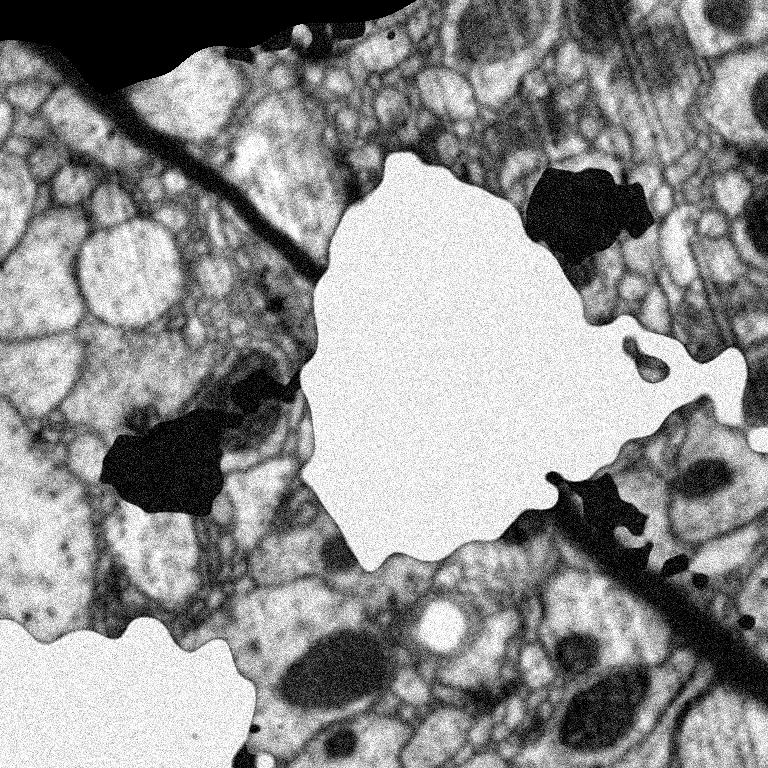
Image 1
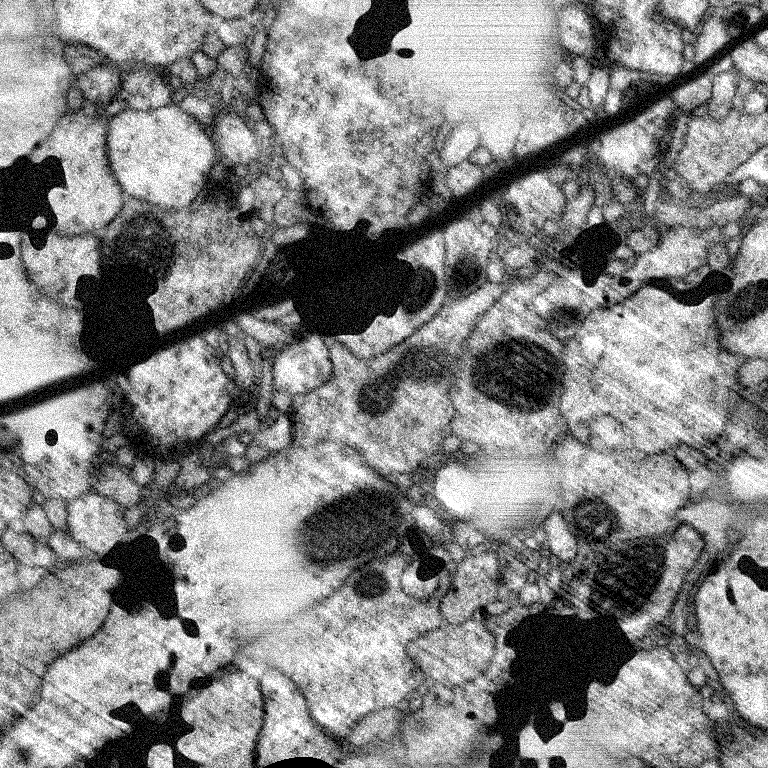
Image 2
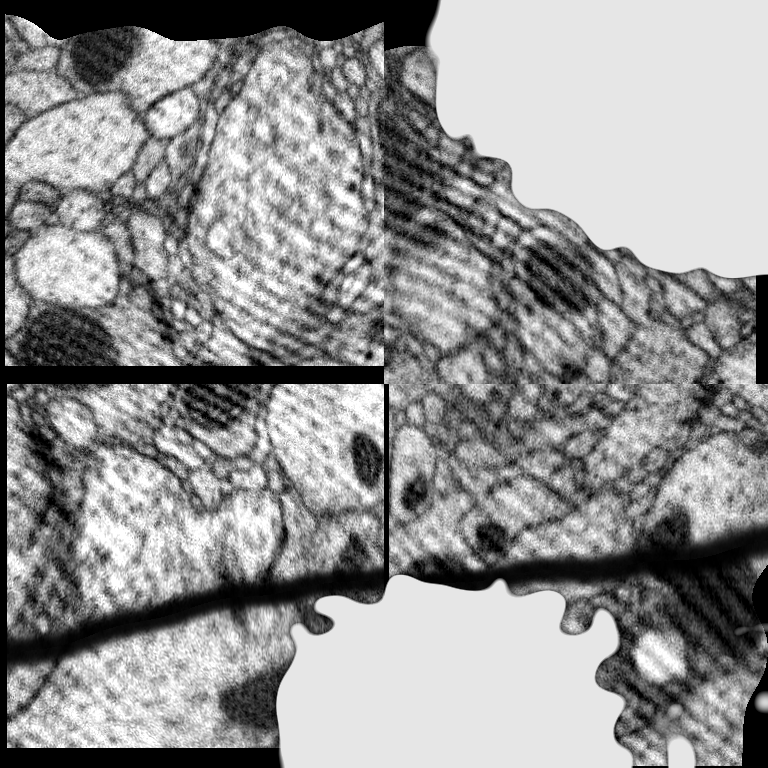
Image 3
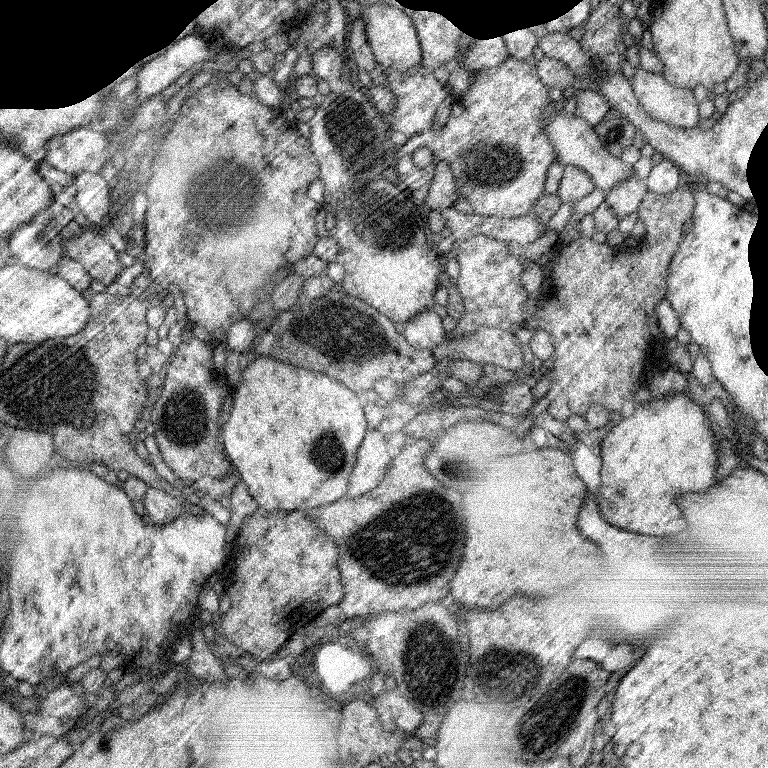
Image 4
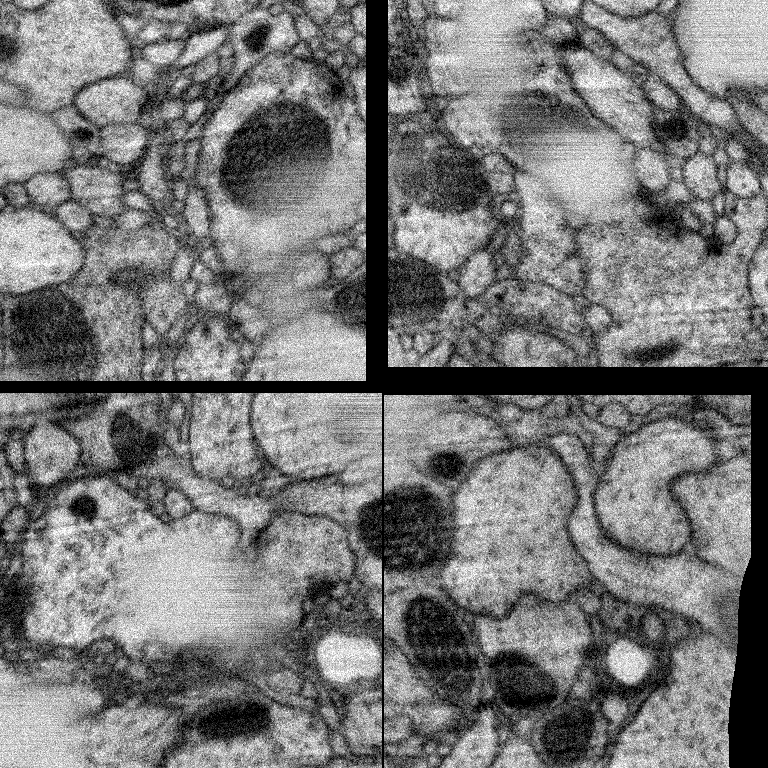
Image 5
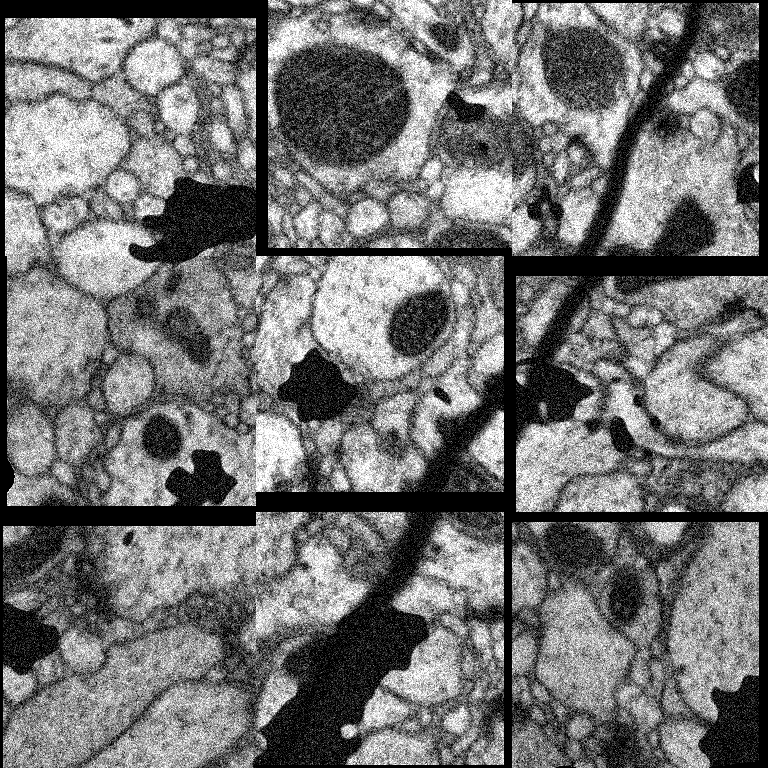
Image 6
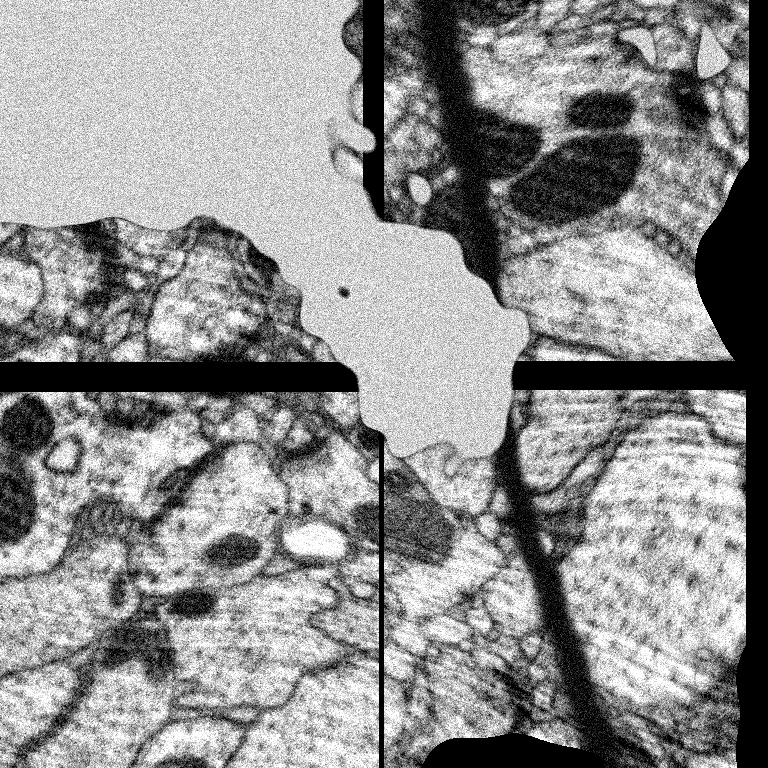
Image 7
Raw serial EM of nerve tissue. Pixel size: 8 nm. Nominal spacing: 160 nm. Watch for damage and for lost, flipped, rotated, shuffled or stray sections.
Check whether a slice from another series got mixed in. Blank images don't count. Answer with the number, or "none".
none

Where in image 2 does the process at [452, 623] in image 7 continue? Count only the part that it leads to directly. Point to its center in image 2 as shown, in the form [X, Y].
[562, 547]

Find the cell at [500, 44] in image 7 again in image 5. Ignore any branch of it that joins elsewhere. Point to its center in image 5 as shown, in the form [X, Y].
[649, 167]

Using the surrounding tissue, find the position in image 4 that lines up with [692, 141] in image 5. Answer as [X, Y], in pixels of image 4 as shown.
[616, 148]

